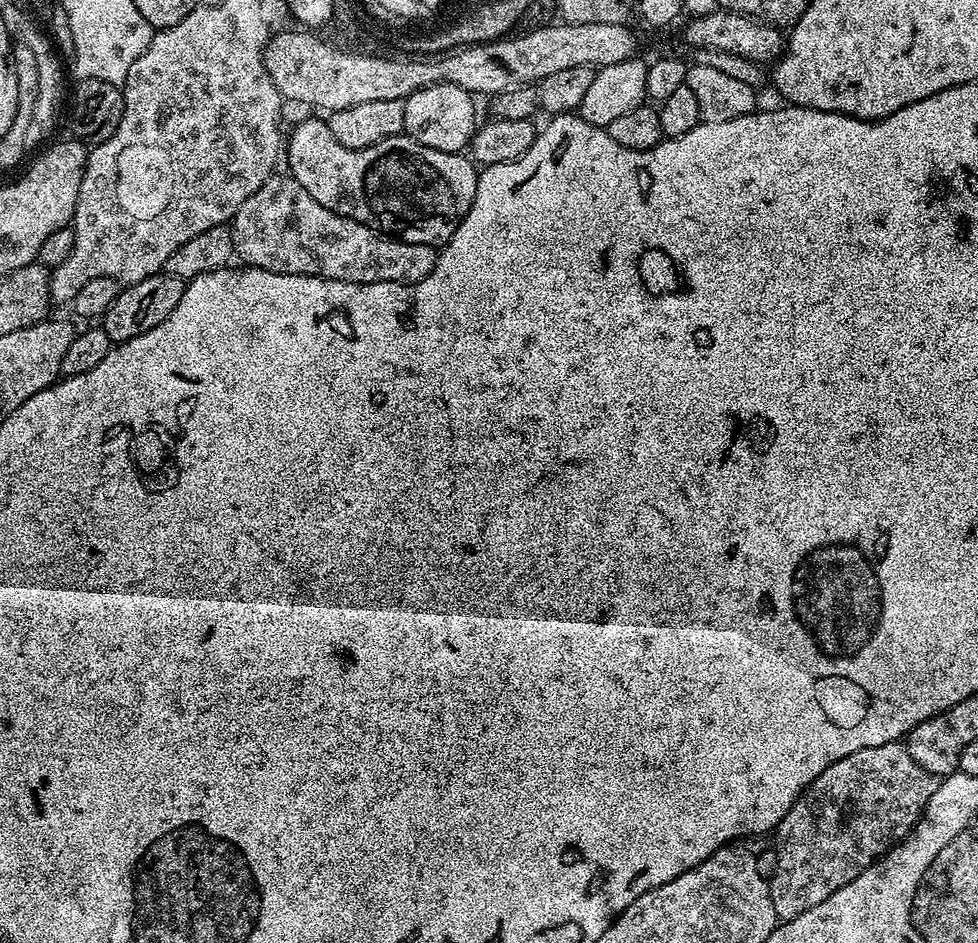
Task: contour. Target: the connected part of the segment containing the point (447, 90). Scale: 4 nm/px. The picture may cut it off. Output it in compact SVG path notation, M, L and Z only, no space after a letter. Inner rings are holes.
M431 84L404 101L406 118L404 132L422 146L430 146L443 152L463 153L471 145L472 136L478 127L476 104L473 93L453 84Z

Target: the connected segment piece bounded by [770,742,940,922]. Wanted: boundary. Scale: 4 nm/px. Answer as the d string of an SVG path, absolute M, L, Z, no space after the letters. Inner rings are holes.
M900 742L870 746L866 750L846 754L846 758L822 770L822 774L814 778L814 782L774 829L778 870L772 875L770 887L777 921L798 918L798 914L806 914L810 906L826 902L834 890L858 878L862 870L879 860L893 844L912 833L912 828L920 821L921 814L926 810L930 798L934 798L934 790L938 790L939 785L937 776L922 770L922 766L910 758L907 747Z

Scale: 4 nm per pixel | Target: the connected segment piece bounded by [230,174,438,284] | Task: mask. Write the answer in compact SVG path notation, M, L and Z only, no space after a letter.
M273 174L232 217L232 250L237 261L250 268L278 274L324 276L355 284L394 282L416 284L425 280L436 265L437 249L385 236L349 216L326 210L314 202L290 174Z

